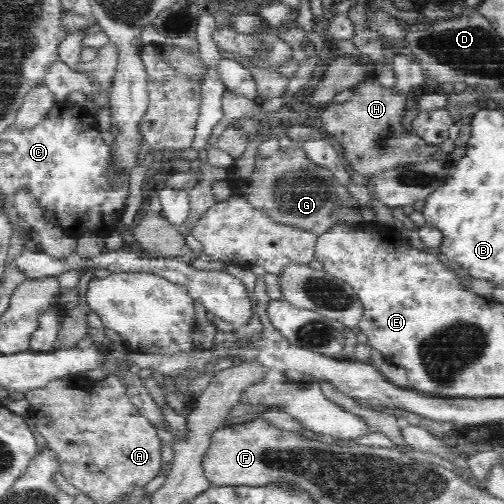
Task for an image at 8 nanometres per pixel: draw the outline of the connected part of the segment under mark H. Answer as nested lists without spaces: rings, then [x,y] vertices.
[[[376,82],[358,83],[352,89],[353,95],[342,103],[333,103],[321,114],[326,134],[334,137],[344,148],[351,168],[368,177],[384,170],[394,170],[397,166],[419,163],[441,152],[438,146],[427,146],[411,128],[402,125],[406,112],[406,96],[393,89],[384,88]]]

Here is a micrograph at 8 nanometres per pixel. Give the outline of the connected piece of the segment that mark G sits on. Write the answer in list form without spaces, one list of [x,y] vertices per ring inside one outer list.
[[[298,145],[288,150],[280,149],[267,158],[257,154],[254,169],[252,176],[244,181],[233,178],[231,190],[248,200],[252,207],[264,211],[272,221],[309,230],[318,237],[334,225],[343,224],[331,217],[332,210],[340,201],[334,174],[330,168],[312,162]]]

